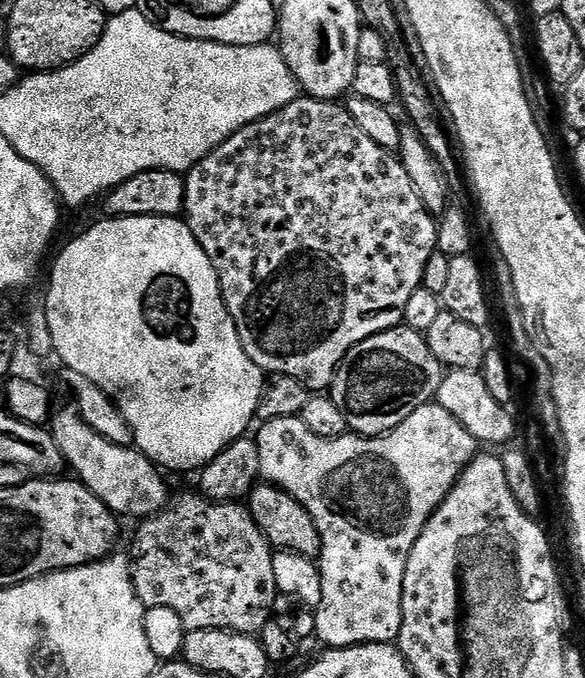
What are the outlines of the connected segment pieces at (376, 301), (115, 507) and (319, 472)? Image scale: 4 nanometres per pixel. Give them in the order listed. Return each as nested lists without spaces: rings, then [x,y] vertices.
[[[297,98],[274,114],[238,130],[226,142],[222,142],[222,146],[215,148],[210,155],[202,158],[202,162],[198,162],[198,166],[186,173],[184,185],[186,198],[183,219],[194,234],[198,246],[206,250],[210,266],[214,266],[218,274],[222,298],[226,302],[230,318],[234,318],[234,326],[246,354],[250,354],[253,362],[263,368],[265,373],[298,378],[298,382],[302,382],[310,390],[331,389],[340,364],[348,351],[358,346],[358,342],[404,324],[406,302],[410,302],[414,290],[422,287],[426,262],[430,262],[433,252],[437,251],[437,217],[428,212],[426,206],[422,206],[418,190],[414,190],[414,182],[410,182],[399,155],[388,152],[371,141],[358,127],[358,122],[350,118],[347,107],[340,102]]]
[[[68,406],[59,412],[60,409],[51,417],[50,431],[54,442],[58,442],[58,450],[62,450],[65,465],[76,471],[73,472],[75,479],[86,485],[111,512],[120,518],[133,516],[133,521],[139,522],[168,507],[168,484],[160,477],[161,469],[148,457],[135,447],[123,448],[114,446],[114,442],[106,442],[102,434],[86,426],[75,406]]]
[[[435,402],[414,410],[414,414],[410,414],[410,418],[406,418],[406,422],[402,422],[386,436],[371,437],[349,434],[333,440],[318,438],[318,434],[306,430],[306,422],[302,422],[299,416],[265,420],[259,426],[261,427],[260,433],[255,433],[254,439],[258,446],[260,480],[273,484],[275,488],[280,488],[284,492],[289,492],[306,509],[310,518],[314,518],[314,526],[318,526],[320,531],[321,553],[332,559],[332,576],[330,572],[330,578],[325,578],[322,582],[322,602],[314,609],[316,614],[315,639],[321,640],[328,648],[352,648],[355,644],[390,644],[399,641],[402,630],[402,590],[404,589],[406,562],[410,558],[410,550],[414,546],[414,542],[418,542],[418,534],[422,534],[428,519],[436,513],[438,505],[450,494],[456,480],[477,455],[478,442],[454,417],[446,414],[446,410],[442,410],[442,406]]]

